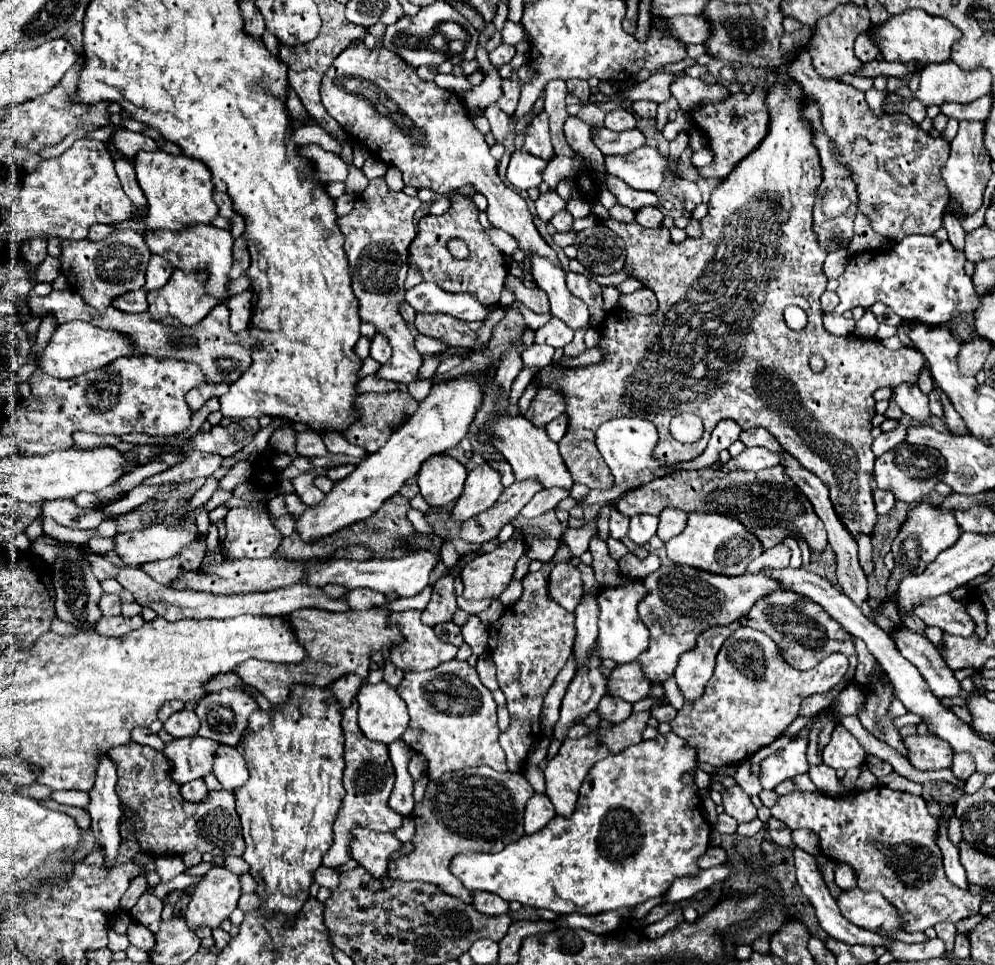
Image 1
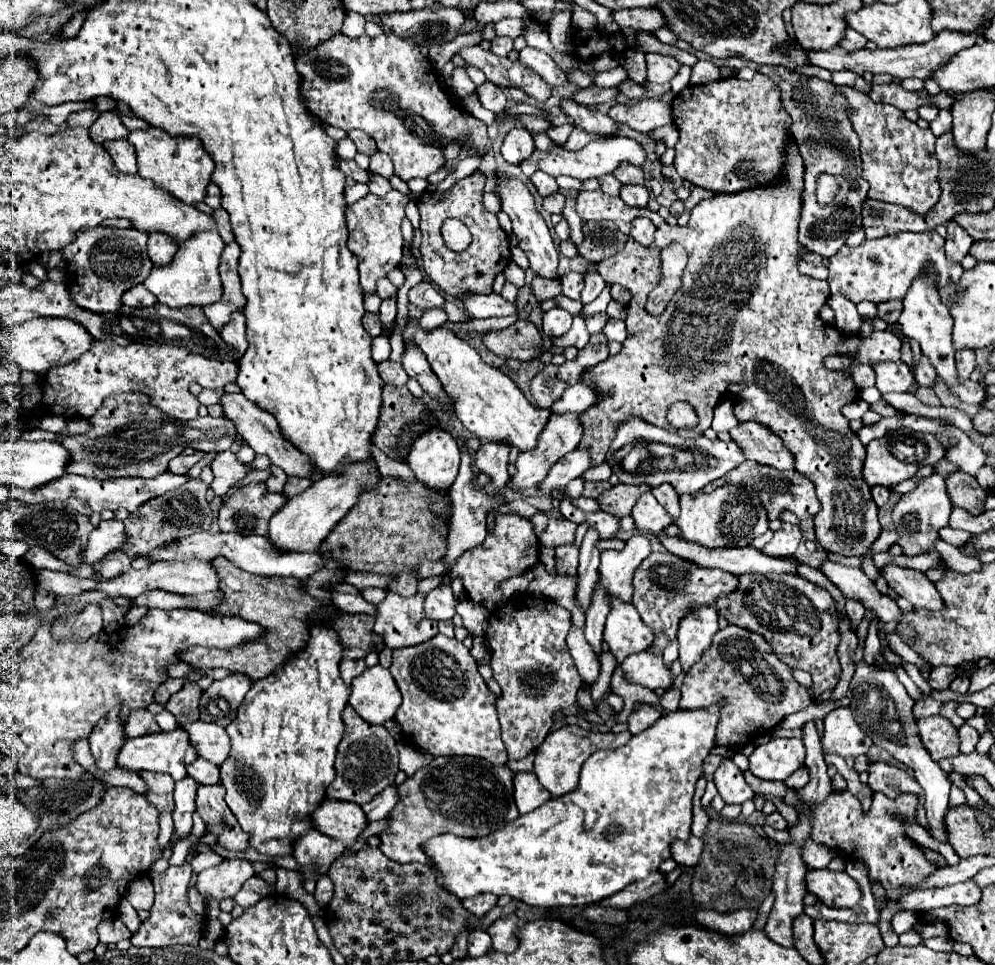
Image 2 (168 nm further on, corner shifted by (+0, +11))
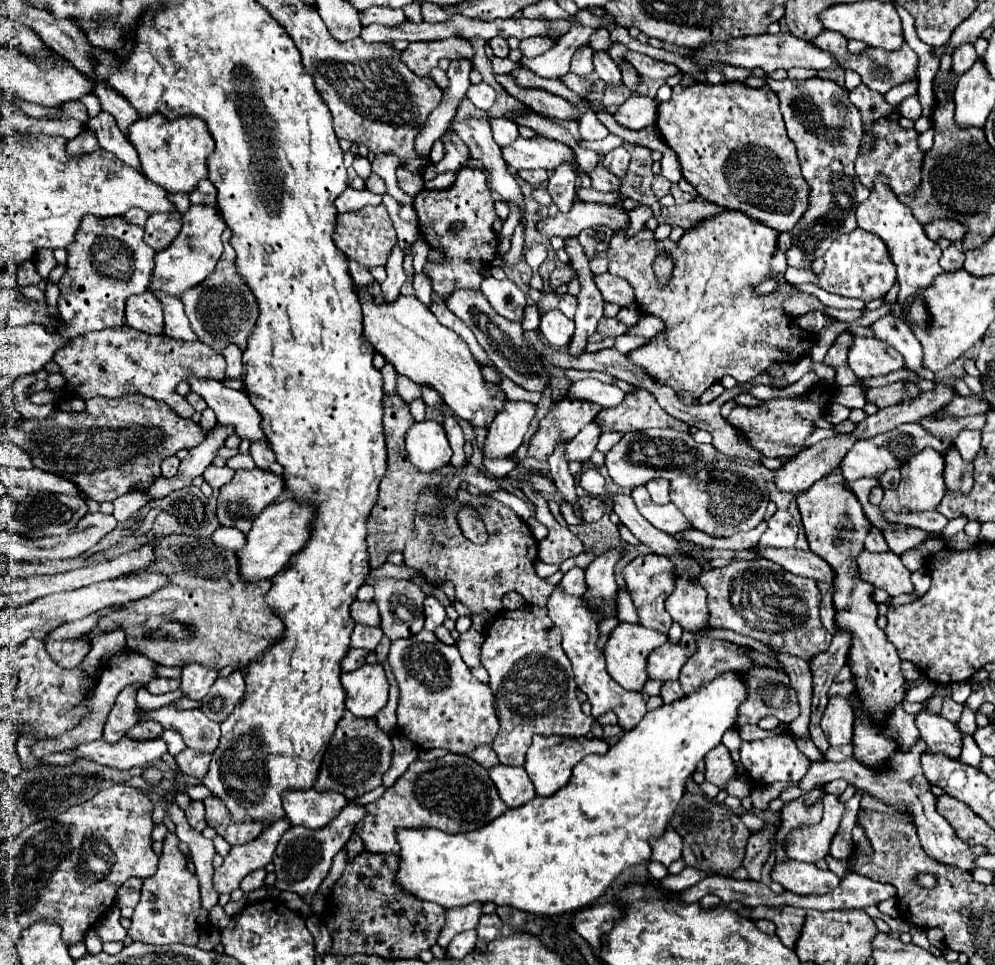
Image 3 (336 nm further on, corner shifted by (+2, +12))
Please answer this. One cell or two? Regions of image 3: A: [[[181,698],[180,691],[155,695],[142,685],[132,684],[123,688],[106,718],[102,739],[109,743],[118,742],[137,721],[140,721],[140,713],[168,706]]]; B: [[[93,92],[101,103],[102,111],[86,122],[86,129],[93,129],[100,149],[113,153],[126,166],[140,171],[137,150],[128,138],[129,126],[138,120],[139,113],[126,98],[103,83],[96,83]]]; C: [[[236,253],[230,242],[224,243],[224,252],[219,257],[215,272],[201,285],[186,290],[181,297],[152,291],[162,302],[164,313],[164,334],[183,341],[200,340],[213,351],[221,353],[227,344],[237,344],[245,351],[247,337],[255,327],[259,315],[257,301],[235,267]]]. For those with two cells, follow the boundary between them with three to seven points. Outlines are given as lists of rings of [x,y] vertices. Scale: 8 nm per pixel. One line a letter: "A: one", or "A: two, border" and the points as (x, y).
A: two, border (140, 685), (135, 692), (135, 702), (140, 712)
B: two, border (102, 111), (108, 111), (114, 118), (116, 125), (127, 135)
C: two, border (180, 297), (190, 328), (198, 338)

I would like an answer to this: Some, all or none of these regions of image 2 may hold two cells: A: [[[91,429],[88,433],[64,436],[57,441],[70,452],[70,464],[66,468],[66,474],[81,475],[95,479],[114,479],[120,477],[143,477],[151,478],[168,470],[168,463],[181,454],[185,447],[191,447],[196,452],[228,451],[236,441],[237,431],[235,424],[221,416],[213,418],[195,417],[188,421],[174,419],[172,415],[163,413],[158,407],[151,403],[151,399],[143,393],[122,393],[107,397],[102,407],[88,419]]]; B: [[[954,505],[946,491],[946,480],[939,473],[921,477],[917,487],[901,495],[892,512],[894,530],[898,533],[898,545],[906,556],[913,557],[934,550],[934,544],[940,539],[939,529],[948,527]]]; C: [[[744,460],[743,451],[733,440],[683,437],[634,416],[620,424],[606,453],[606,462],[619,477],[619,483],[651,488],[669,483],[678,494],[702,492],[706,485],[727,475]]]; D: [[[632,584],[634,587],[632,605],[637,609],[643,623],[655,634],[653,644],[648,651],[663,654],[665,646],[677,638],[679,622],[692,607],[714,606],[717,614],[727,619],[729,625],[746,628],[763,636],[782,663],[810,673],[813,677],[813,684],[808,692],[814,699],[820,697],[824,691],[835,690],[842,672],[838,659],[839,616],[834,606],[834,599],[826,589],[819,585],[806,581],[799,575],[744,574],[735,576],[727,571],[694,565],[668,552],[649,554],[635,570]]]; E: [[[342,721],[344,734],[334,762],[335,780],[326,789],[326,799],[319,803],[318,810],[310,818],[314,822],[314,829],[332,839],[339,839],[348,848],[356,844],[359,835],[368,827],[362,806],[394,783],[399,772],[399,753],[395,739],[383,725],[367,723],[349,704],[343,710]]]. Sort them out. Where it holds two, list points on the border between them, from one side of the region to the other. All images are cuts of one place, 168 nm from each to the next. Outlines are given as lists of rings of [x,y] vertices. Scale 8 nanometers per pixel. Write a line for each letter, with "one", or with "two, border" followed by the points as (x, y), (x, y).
A: one
B: one
C: one
D: two, border (738, 576), (737, 588), (731, 593), (722, 594), (714, 602), (714, 606)
E: two, border (326, 798), (351, 801), (361, 806)

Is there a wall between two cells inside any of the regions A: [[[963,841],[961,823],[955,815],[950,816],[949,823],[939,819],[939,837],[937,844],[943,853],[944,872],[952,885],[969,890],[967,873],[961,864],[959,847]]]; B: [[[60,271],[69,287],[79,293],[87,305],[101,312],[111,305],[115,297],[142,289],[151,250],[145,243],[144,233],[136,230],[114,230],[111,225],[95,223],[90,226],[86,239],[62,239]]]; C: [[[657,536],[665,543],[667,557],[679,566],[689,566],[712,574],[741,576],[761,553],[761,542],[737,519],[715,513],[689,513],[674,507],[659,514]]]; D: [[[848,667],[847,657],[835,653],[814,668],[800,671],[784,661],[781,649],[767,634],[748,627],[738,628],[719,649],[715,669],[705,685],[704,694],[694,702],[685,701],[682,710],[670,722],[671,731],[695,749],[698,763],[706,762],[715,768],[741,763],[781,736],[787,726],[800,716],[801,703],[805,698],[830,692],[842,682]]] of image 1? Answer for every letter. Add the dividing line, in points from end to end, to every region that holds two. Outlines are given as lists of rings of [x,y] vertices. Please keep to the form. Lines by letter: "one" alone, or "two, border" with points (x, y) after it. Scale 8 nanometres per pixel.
A: two, border (948, 823), (947, 836), (957, 846)
B: two, border (114, 231), (100, 240), (86, 239)
C: two, border (688, 515), (683, 529), (665, 543)
D: one

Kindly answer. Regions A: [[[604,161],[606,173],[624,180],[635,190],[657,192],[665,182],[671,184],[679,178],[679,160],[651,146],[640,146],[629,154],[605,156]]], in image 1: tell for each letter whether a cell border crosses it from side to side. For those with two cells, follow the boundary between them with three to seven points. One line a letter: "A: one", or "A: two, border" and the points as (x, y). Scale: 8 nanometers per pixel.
A: one

